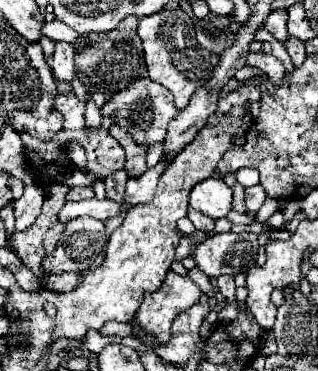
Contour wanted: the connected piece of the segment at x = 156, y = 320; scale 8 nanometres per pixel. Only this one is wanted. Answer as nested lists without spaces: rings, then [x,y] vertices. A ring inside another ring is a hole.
[[[170,270],[164,284],[156,292],[148,292],[144,296],[136,318],[142,328],[150,330],[162,344],[166,344],[170,340],[172,320],[194,306],[200,296],[200,288],[188,276],[178,276]]]

